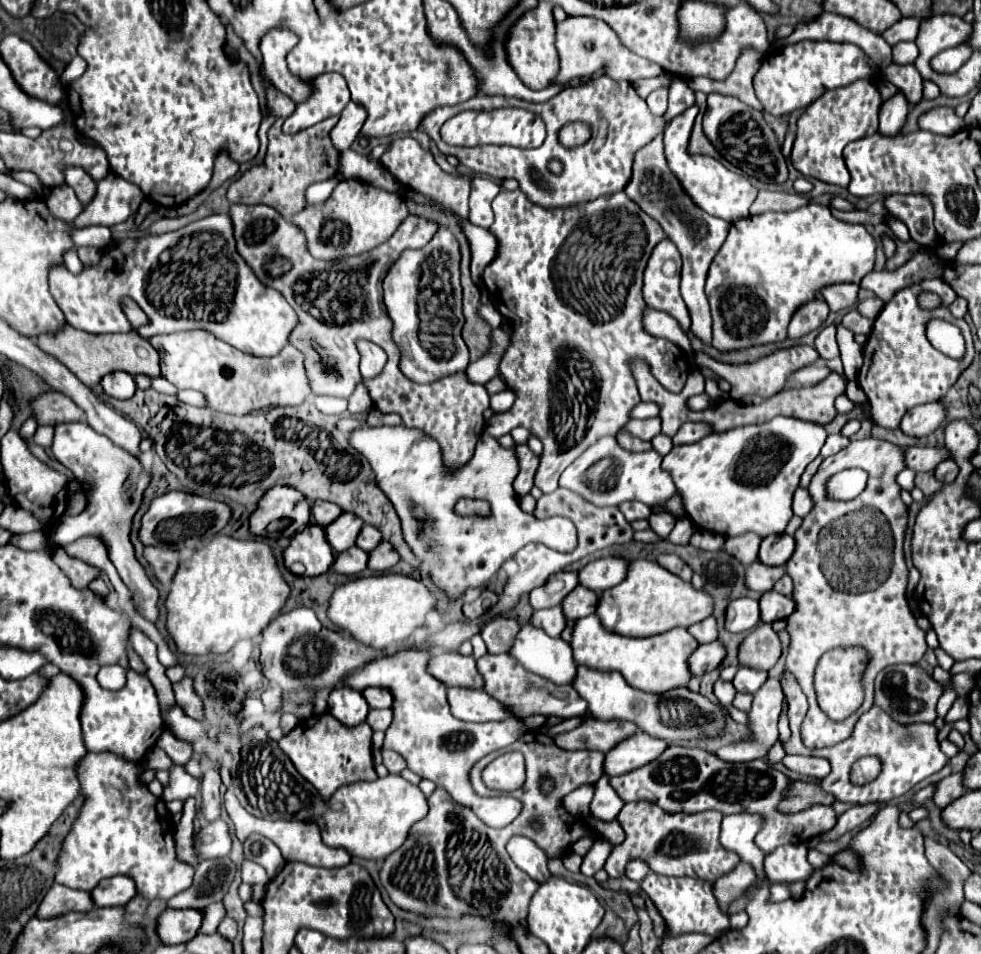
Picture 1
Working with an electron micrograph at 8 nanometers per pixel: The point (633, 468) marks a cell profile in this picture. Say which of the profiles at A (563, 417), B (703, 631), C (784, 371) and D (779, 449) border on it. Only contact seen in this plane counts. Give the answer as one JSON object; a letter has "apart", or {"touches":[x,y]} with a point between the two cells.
{"A":{"touches":[581,454]},"B":"apart","C":"apart","D":{"touches":[674,486]}}

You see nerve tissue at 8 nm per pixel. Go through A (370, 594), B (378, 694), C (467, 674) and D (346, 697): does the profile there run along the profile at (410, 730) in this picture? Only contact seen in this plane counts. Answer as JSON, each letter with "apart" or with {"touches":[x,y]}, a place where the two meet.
{"A":{"touches":[399,645]},"B":{"touches":[383,687]},"C":{"touches":[435,676]},"D":{"touches":[351,688]}}

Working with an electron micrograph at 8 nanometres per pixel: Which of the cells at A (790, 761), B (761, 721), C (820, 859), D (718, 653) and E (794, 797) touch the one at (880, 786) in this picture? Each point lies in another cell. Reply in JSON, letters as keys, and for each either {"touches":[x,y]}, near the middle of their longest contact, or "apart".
{"A":{"touches":[814,755]},"B":{"touches":[781,687]},"C":"apart","D":"apart","E":{"touches":[828,792]}}

